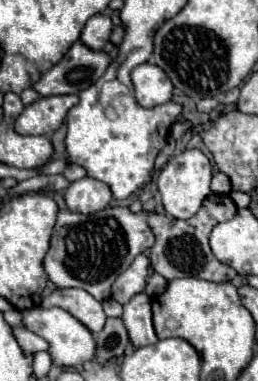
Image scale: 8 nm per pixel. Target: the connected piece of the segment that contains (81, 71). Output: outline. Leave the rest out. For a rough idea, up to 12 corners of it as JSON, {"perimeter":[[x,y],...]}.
{"perimeter":[[81,41],[33,85],[39,95],[79,93],[111,63]]}

